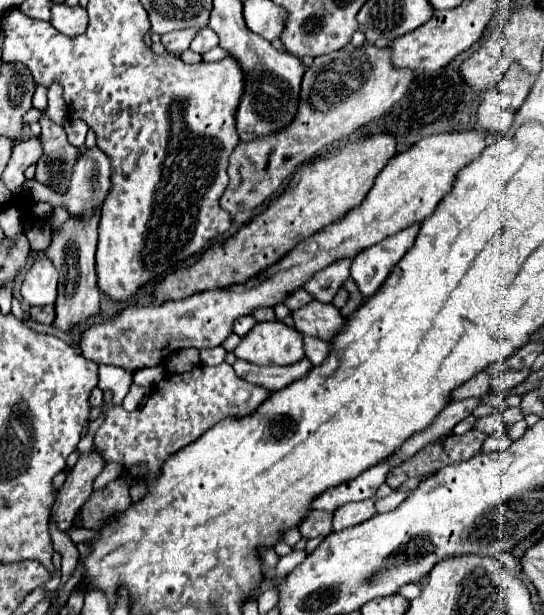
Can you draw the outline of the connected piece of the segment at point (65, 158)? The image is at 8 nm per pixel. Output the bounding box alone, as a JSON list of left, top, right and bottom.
[35,115,79,195]

